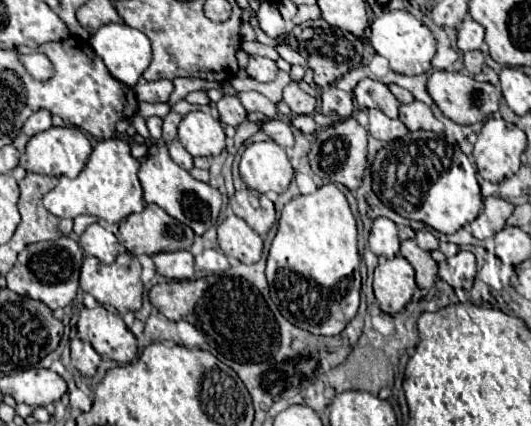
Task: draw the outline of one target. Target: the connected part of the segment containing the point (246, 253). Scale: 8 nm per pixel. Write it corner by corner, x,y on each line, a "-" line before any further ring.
229,215
217,227
217,241
227,257
235,257
245,265
253,265
261,259
263,239
237,215

